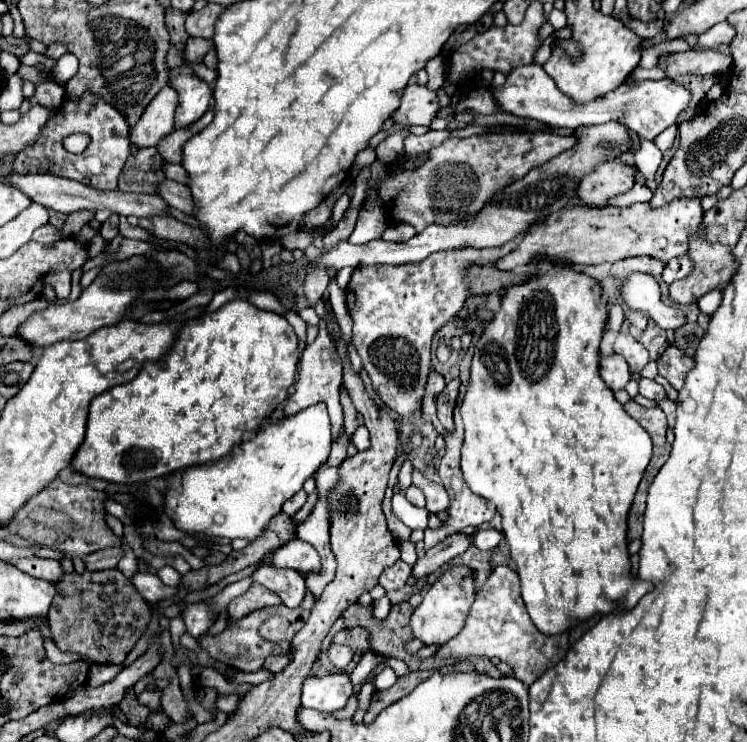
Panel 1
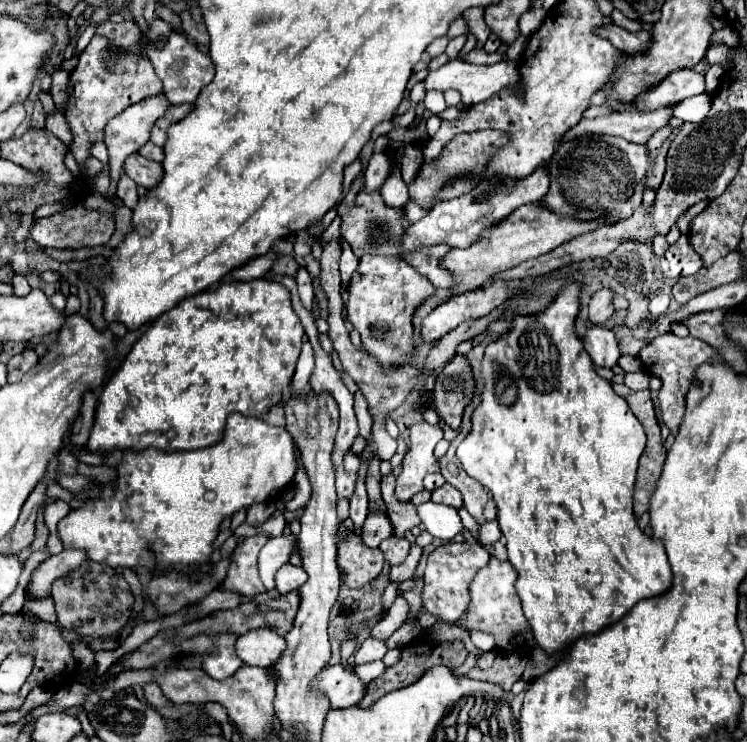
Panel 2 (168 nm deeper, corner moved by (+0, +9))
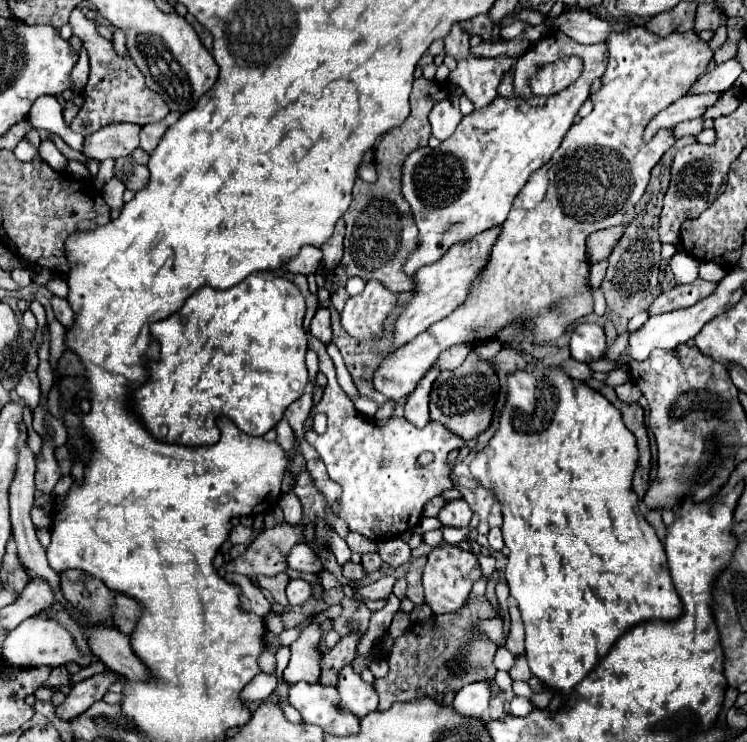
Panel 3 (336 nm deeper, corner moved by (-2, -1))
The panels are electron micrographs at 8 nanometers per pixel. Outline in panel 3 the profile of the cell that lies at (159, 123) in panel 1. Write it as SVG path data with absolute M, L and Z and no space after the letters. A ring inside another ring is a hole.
M110 124L84 138L82 154L94 160L130 156L138 148L138 132L140 126L136 124Z

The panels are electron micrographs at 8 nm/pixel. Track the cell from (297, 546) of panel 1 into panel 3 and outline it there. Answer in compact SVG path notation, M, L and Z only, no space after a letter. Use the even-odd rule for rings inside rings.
M289 491L280 496L278 501L278 507L284 514L284 519L289 524L297 524L302 519L302 505L298 497Z

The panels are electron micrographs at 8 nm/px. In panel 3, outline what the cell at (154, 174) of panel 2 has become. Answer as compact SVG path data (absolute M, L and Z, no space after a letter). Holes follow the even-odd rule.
M124 156L116 160L116 178L122 180L128 190L134 190L134 192L142 190L148 184L148 176L150 176L148 168L136 164L132 158Z

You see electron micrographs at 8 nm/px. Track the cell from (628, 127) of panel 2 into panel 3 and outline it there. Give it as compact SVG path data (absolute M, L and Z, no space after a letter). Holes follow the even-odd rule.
M686 94L684 98L680 98L678 102L674 102L672 106L668 106L666 110L662 110L648 126L646 126L646 134L644 138L650 140L658 130L662 128L672 128L684 120L692 120L702 116L722 94Z

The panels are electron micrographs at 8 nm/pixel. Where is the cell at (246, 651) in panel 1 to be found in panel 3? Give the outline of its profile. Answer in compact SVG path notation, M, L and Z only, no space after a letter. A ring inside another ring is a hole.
M106 672L106 674L94 674L78 684L72 684L70 692L66 694L66 700L56 706L56 714L62 720L72 720L74 716L86 712L94 702L102 700L114 678L116 678L114 674Z

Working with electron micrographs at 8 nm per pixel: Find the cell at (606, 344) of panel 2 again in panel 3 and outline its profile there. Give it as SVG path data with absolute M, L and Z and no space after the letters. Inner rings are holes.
M582 322L574 328L570 338L570 354L578 362L592 362L602 358L606 350L606 336L598 324Z

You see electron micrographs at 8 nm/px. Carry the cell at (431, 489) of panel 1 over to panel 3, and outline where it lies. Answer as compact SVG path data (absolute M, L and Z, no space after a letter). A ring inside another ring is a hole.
M464 500L446 502L444 508L438 514L438 520L444 526L456 526L456 528L468 526L470 524L470 518L472 518L472 510L470 510L470 506Z

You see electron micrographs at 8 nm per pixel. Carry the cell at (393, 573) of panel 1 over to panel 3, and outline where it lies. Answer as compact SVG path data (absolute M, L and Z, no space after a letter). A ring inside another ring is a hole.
M400 536L390 538L390 540L380 540L378 554L390 566L400 566L400 564L406 564L410 560L410 548Z

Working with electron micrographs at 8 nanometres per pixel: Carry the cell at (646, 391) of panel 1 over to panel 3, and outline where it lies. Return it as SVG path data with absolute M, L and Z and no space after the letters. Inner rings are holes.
M626 382L626 384L620 384L614 388L616 390L616 396L622 400L622 402L638 402L638 398L642 396L640 390L632 384L632 382Z

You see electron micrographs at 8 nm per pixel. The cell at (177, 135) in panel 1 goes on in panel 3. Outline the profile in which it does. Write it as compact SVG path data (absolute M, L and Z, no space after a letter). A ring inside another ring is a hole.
M170 112L166 118L162 118L160 122L152 122L152 124L144 124L140 130L140 148L144 148L146 152L152 152L160 138L164 136L164 132L180 118L178 112Z

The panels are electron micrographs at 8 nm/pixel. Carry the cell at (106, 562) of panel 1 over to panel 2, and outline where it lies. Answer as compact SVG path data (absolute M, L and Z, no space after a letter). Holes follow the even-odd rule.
M64 550L62 554L50 556L48 560L44 560L32 574L32 584L30 584L30 594L36 598L42 596L50 596L50 586L56 578L64 576L70 570L76 570L76 566L80 566L84 560L88 560L88 556L82 550Z

